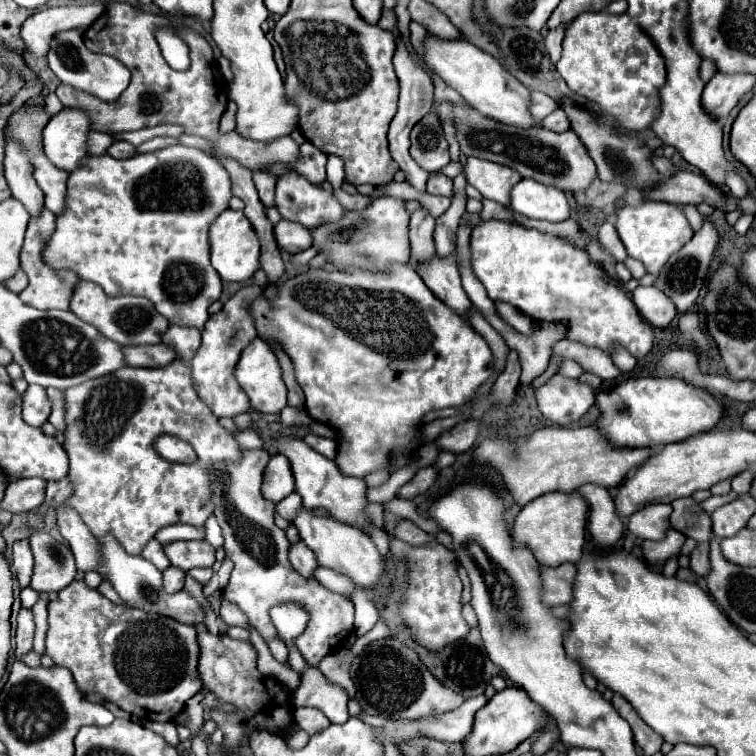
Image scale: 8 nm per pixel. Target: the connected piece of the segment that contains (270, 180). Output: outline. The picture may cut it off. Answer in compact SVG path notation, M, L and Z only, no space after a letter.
M255 172L253 182L255 182L255 188L259 192L263 206L273 206L275 204L273 202L275 200L275 178L267 172Z

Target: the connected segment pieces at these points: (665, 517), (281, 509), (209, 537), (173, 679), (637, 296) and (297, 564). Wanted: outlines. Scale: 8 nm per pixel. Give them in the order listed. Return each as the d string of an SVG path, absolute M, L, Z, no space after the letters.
M649 504L627 518L627 530L643 540L661 540L669 530L671 504Z
M293 492L293 494L289 494L287 498L283 498L279 504L277 504L277 514L279 516L283 516L283 518L287 518L287 520L293 520L295 518L295 514L297 514L297 510L303 506L303 502L301 502L301 496L297 494L297 492Z
M213 514L206 520L204 528L205 540L207 540L215 549L222 547L224 543L222 530Z
M83 580L63 588L59 600L49 604L45 654L57 666L71 670L83 694L97 692L139 720L169 722L203 688L197 674L199 644L193 626L117 606Z
M637 286L631 294L635 308L639 310L639 314L645 318L647 324L657 326L657 328L665 328L669 326L669 322L675 318L677 310L673 306L673 302L655 286L643 288Z
M301 542L291 544L289 560L291 560L293 568L297 572L301 572L301 576L305 576L305 578L313 578L315 570L319 568L317 558L313 556L313 552L309 552L309 548L305 548L305 544L301 544Z

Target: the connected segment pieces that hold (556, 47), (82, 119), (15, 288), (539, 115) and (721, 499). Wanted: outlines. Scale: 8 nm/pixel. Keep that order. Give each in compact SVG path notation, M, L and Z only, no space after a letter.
M559 24L557 28L549 30L549 34L545 36L545 46L547 46L549 54L551 54L551 62L553 62L553 64L557 64L557 60L559 60L559 56L561 56L561 42L563 42L565 28L567 28L567 24Z
M63 108L43 130L45 154L61 170L75 170L87 158L85 136L91 132L89 114L83 108Z
M19 270L19 272L7 282L7 288L9 288L11 292L15 292L15 294L19 294L25 286L27 286L27 276L25 276L23 270Z
M537 90L531 92L529 112L531 112L531 116L535 116L537 122L541 122L541 120L543 120L547 114L551 114L553 110L557 110L557 102L555 102L551 96L547 96L547 94L543 94L543 92L537 92Z
M733 492L727 494L727 496L711 496L711 498L707 498L707 500L701 502L701 508L711 514L711 512L715 512L719 506L723 506L723 504L727 504L727 502L733 502L735 498L737 498L737 496L733 496Z

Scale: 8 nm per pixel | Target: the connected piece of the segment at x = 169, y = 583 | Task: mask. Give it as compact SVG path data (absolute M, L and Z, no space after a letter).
M169 566L169 568L163 572L163 586L165 586L165 592L169 592L169 594L179 592L179 590L183 588L183 578L185 578L185 572L181 572L179 568Z

